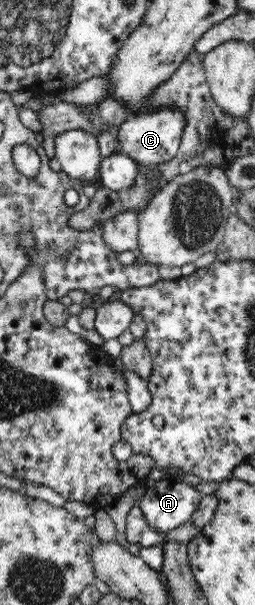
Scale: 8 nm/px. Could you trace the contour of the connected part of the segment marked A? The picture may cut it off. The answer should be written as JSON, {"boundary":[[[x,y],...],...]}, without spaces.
{"boundary":[[[169,476],[151,483],[138,504],[149,527],[167,534],[191,521],[201,497],[195,487]]]}

